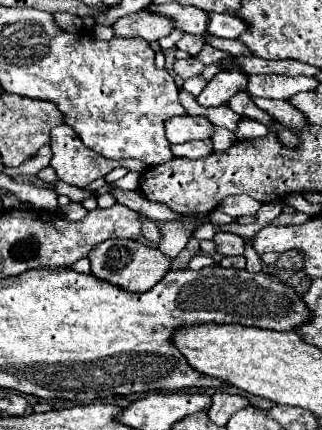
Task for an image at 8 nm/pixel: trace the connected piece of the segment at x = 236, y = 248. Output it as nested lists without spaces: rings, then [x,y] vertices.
[[[217,232],[213,242],[215,242],[215,250],[223,256],[237,256],[237,254],[243,254],[245,250],[243,238],[229,232]]]

